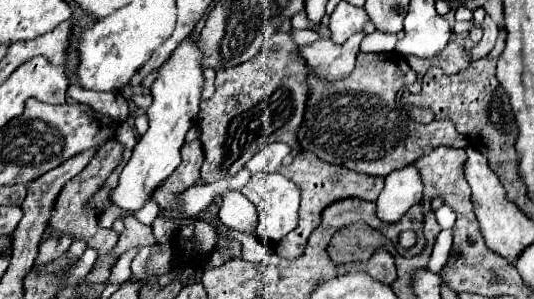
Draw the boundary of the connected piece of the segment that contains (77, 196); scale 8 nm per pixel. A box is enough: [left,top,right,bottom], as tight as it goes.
[49,138,123,254]

